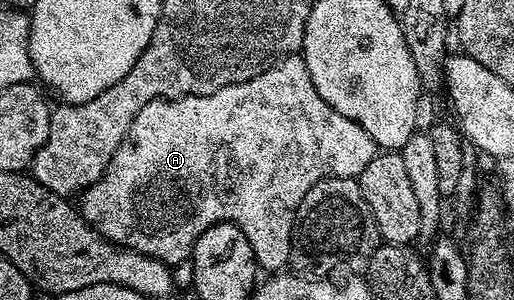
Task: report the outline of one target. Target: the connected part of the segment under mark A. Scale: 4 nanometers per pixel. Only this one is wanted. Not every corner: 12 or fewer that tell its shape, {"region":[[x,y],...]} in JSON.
{"region":[[302,55],[151,100],[81,215],[184,263],[236,224],[291,264],[295,215],[377,146]]}

